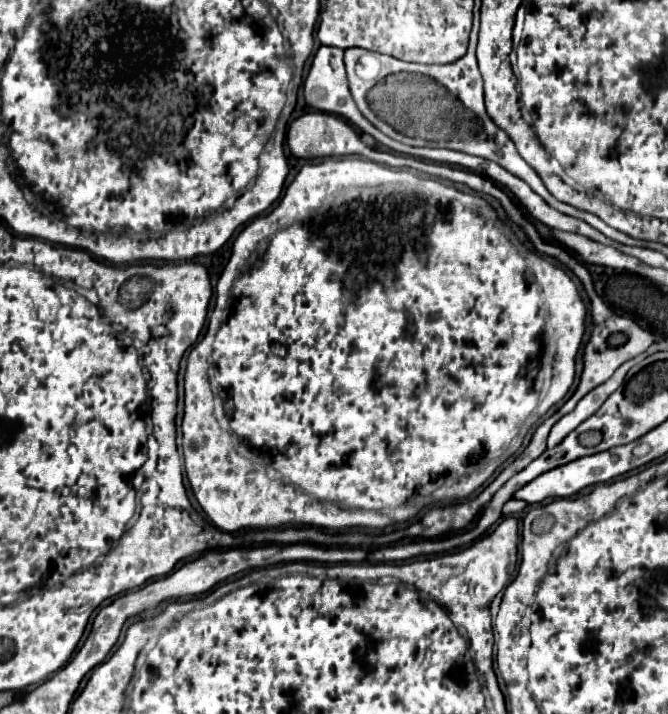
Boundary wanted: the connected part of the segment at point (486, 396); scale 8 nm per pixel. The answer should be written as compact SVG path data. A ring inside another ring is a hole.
M340 155L340 157L326 157L321 163L307 162L287 187L286 193L272 213L256 217L234 241L232 257L224 267L222 277L216 283L216 307L210 319L210 331L208 335L204 335L200 343L194 345L194 349L188 355L186 375L184 375L186 395L184 395L184 419L182 419L182 449L184 449L186 475L194 491L194 497L198 499L204 513L218 525L218 529L226 533L234 533L248 527L272 529L282 525L310 525L310 527L324 527L336 531L352 529L352 527L382 529L392 523L402 523L416 517L426 505L442 503L442 501L462 501L470 493L474 493L518 449L514 447L506 451L514 437L522 434L524 421L530 417L530 413L534 413L544 395L548 392L546 399L542 399L544 403L540 411L548 411L550 405L554 405L568 393L568 389L574 383L576 355L584 339L584 331L586 331L586 305L572 277L552 259L546 259L524 246L481 195L458 191L452 182L442 181L416 169L388 167L370 161L362 155ZM392 269L394 269L394 279L384 281L386 273ZM540 285L548 285L550 309L542 299ZM548 317L552 321L556 333L554 337L558 341L556 361L554 358L557 344L552 341L544 343L540 337ZM450 359L452 359L454 381L452 379L448 381L448 377L452 377L448 375L446 369ZM218 396L224 399L224 411L227 415L224 420L215 418L214 403Z

